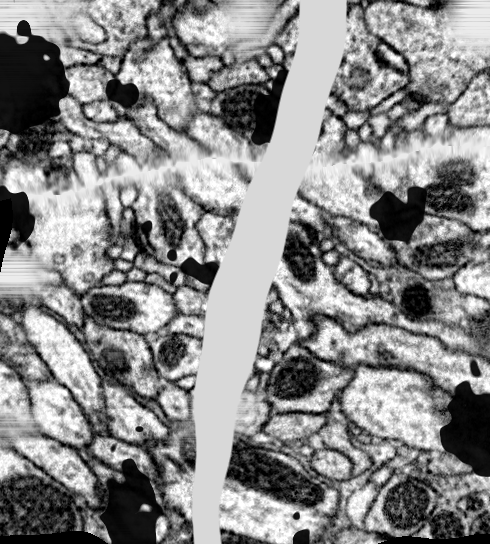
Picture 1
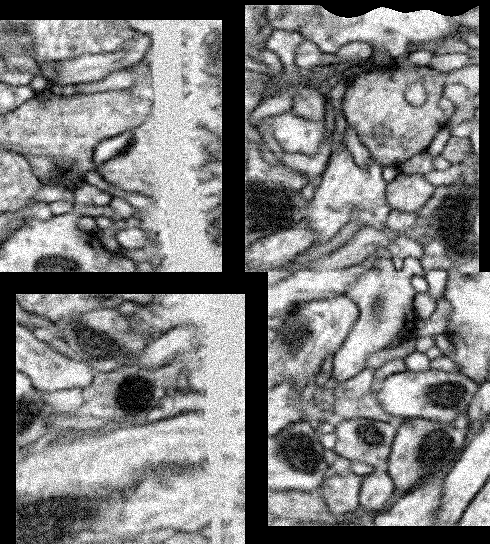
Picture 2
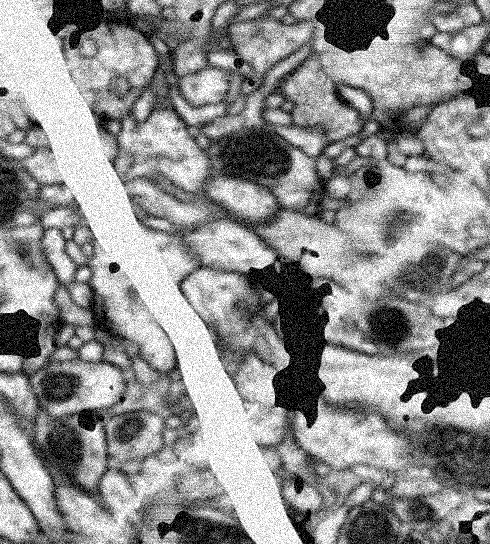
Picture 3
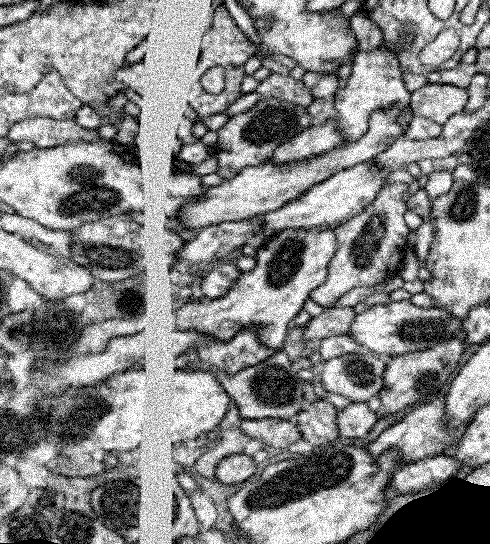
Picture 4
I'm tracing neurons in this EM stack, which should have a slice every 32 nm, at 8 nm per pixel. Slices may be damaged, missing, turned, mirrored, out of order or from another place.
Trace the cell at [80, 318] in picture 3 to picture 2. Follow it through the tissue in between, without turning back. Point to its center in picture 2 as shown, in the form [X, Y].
[436, 325]

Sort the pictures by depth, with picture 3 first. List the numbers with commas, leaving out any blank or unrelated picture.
3, 2, 1, 4

